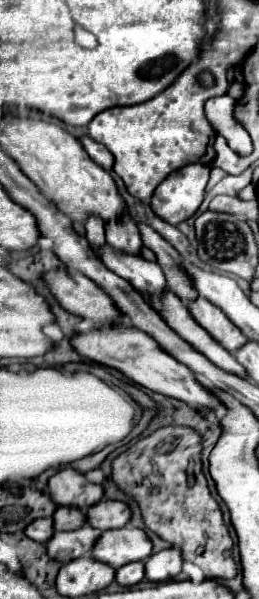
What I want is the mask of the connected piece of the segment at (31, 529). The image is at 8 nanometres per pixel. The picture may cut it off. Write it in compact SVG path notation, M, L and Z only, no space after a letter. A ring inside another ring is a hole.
M38 518L38 520L34 520L34 524L28 524L28 528L24 530L24 534L26 534L30 540L34 540L34 542L44 544L44 542L54 534L52 518Z

